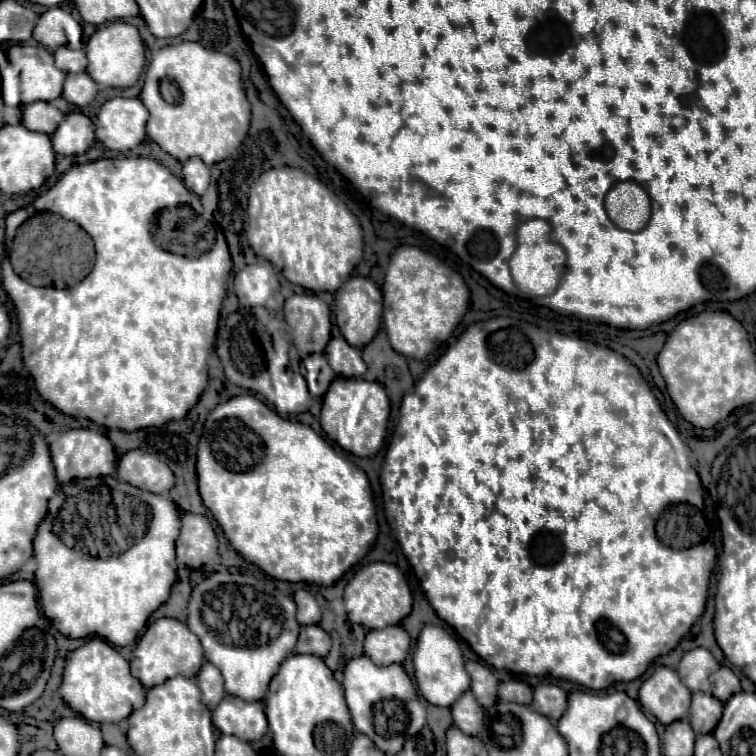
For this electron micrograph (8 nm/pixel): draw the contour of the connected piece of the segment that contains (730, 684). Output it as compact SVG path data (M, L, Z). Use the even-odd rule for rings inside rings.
M719 668L715 674L711 674L711 686L713 686L713 696L719 698L721 702L727 702L733 694L741 692L739 678L729 670L729 668Z

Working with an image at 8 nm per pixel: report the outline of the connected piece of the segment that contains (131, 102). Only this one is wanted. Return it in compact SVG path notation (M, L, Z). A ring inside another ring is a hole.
M111 98L97 114L95 136L109 150L131 150L145 138L147 118L149 112L139 98Z

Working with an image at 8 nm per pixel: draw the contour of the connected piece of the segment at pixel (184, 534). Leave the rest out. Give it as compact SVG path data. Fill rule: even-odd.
M183 514L181 534L177 538L177 562L189 568L201 568L217 556L217 538L205 516Z

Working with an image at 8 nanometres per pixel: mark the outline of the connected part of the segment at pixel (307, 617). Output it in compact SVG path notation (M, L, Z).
M300 589L295 592L295 602L297 602L297 622L299 624L319 624L321 620L321 608L313 594L307 589Z

